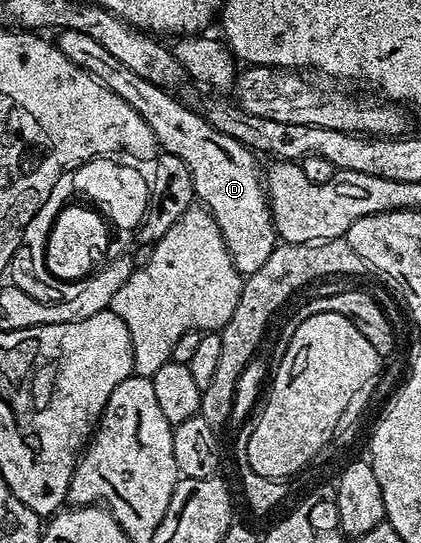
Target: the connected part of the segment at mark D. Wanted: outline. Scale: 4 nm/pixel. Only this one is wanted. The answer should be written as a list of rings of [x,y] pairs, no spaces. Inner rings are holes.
[[[72,28],[62,29],[58,36],[57,43],[61,54],[65,54],[65,58],[69,58],[73,66],[81,66],[81,70],[85,70],[90,76],[95,76],[109,90],[113,90],[117,98],[129,102],[129,106],[133,106],[133,110],[137,110],[137,114],[141,114],[141,118],[145,118],[145,122],[153,130],[158,147],[163,152],[181,158],[181,162],[189,166],[196,201],[206,208],[217,222],[239,275],[246,278],[257,270],[261,270],[261,266],[269,262],[269,254],[273,254],[277,246],[277,237],[275,223],[271,217],[271,203],[267,200],[265,180],[261,175],[261,164],[259,168],[258,162],[255,161],[258,160],[256,153],[246,148],[241,142],[237,142],[237,138],[229,138],[229,134],[217,130],[196,109],[194,112],[193,109],[186,108],[168,89],[157,86],[141,78],[141,74],[129,70],[129,66],[125,66],[118,58],[113,58],[113,54],[109,54],[109,50],[105,50],[105,46],[97,42],[97,38],[89,38],[89,34],[81,34],[81,30]]]

